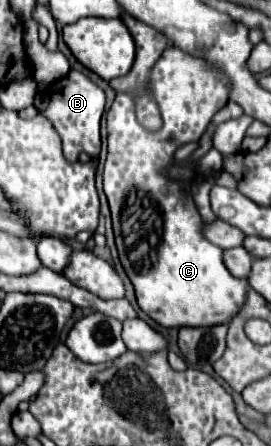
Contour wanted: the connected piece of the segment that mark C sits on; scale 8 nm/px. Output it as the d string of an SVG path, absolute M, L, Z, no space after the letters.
M168 47L152 69L150 85L162 109L164 125L160 131L156 133L148 131L136 121L134 99L128 93L116 95L110 107L112 113L108 111L106 117L108 147L104 165L104 193L108 197L112 211L120 263L134 285L138 307L144 313L148 313L150 319L154 319L158 325L170 329L170 327L214 327L230 323L242 311L250 285L244 279L232 277L230 271L224 267L222 249L204 239L202 217L196 211L188 185L166 179L164 175L160 175L160 171L166 165L174 163L172 155L180 145L188 141L198 141L202 137L212 117L228 103L232 83L220 69L208 65L202 57Z

